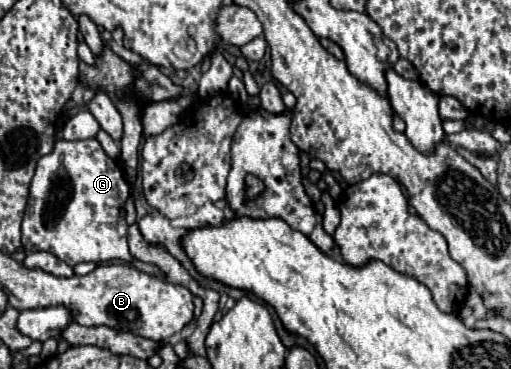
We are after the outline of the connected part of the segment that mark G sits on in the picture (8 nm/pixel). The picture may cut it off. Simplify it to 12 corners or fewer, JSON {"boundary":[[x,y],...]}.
{"boundary":[[96,138],[38,160],[26,252],[124,260],[128,184]]}

